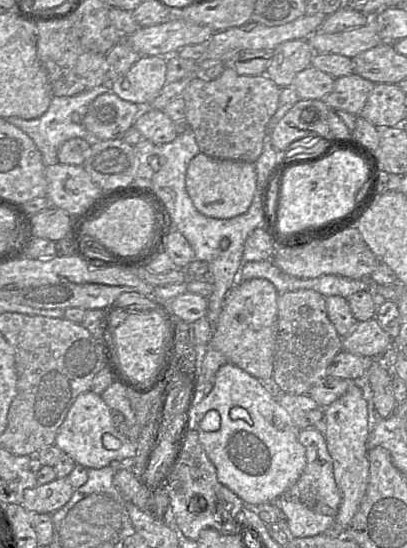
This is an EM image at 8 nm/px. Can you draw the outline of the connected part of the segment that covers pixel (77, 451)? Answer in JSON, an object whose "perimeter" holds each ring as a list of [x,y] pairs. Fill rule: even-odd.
{"perimeter":[[[92,391],[78,395],[58,430],[55,445],[73,458],[76,464],[87,469],[100,469],[113,461],[134,458],[137,449],[137,441],[131,441],[117,431],[111,418],[110,407],[101,395]]]}

